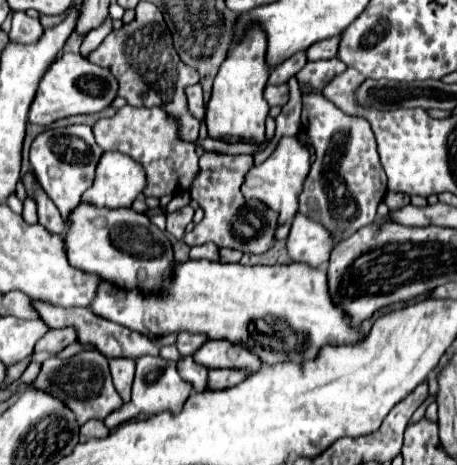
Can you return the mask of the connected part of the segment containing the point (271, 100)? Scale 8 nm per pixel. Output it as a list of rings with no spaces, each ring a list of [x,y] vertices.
[[[268,84],[264,90],[264,98],[268,102],[268,106],[284,106],[288,102],[288,86],[272,86]]]

